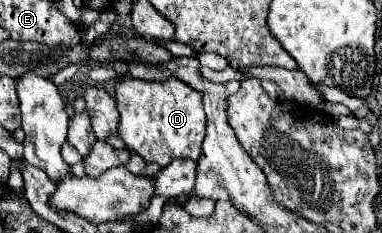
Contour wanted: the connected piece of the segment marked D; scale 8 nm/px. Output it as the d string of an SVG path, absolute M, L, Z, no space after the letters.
M123 76L115 84L115 102L119 112L119 136L125 146L137 152L147 164L157 162L159 166L167 166L175 158L191 158L197 160L201 156L201 142L205 138L205 112L201 94L191 86L179 82L177 78L169 78L165 82L147 82L133 76Z

